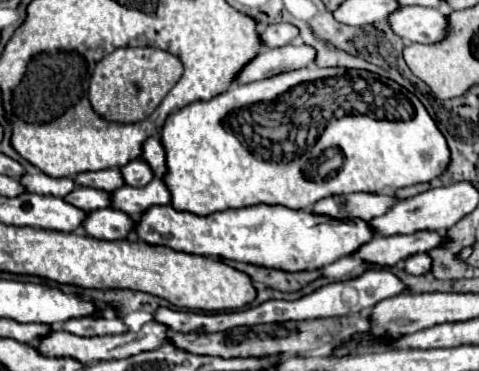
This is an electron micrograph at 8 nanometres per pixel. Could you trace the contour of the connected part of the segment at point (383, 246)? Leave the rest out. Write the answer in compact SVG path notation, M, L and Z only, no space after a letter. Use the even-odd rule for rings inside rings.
M422 231L422 233L398 235L398 237L376 235L368 243L364 243L360 249L356 249L352 257L358 257L366 263L390 267L414 253L428 253L430 249L440 247L442 243L444 243L444 237L434 231Z

